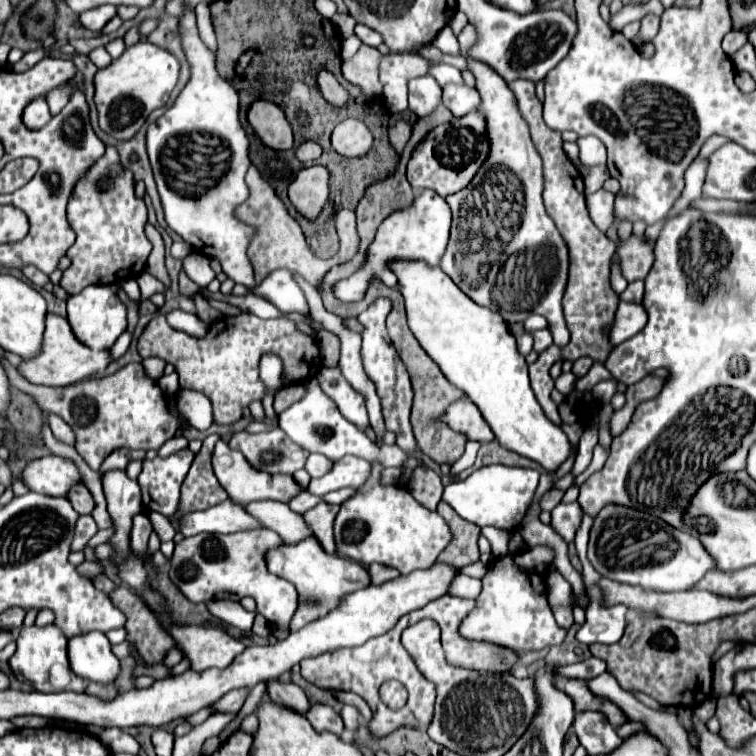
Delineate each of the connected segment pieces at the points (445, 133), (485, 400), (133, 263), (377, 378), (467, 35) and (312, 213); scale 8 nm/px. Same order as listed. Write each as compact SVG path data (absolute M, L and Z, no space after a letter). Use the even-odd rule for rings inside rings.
M469 112L467 116L453 118L447 124L435 126L425 136L425 140L417 144L407 164L407 180L413 186L413 192L431 188L445 198L465 188L465 184L469 184L477 168L485 162L487 152L489 152L489 142L485 136L485 118L481 116L481 112Z
M391 260L389 270L397 276L397 288L405 298L409 330L445 378L475 402L495 432L497 442L541 464L547 472L555 472L573 454L573 446L565 432L547 420L537 404L529 386L527 362L517 352L515 338L505 320L497 312L469 300L439 266L429 266L423 260ZM525 418L537 420L525 424Z
M109 146L103 158L77 182L67 206L67 220L77 232L75 244L67 250L71 266L61 278L67 294L79 294L89 284L121 284L143 274L153 248L145 236L147 206L135 196L133 174L121 166L115 148Z
M381 298L375 300L375 304L371 308L367 308L363 314L359 314L359 324L363 326L361 338L361 360L363 360L363 370L367 372L367 376L375 382L377 386L377 394L383 406L383 418L385 418L385 426L387 430L393 430L397 436L397 446L401 446L405 452L413 452L417 450L417 442L411 430L411 422L409 422L409 414L411 414L411 404L413 404L413 388L409 382L409 374L405 370L403 360L399 358L399 354L395 352L387 328L385 328L385 318L389 314L389 300Z
M467 24L461 34L459 34L459 44L461 44L461 54L467 56L467 48L471 48L477 42L477 30L473 24Z
M323 166L303 168L289 184L289 200L305 216L315 218L330 195L329 172Z

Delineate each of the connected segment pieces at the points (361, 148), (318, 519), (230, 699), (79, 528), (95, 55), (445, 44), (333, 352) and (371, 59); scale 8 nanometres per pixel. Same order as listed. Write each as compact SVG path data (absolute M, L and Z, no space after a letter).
M347 118L335 126L333 144L337 154L345 158L357 158L369 152L369 148L373 146L373 136L361 120Z
M319 502L315 508L311 508L309 512L305 512L305 522L311 526L315 538L319 540L319 544L325 548L325 552L335 554L335 542L333 542L333 520L339 512L339 506L327 504L327 502Z
M231 690L229 694L225 694L223 698L219 698L219 700L211 706L213 714L237 714L237 712L241 710L241 706L243 706L247 694L249 694L247 690Z
M79 516L77 524L75 524L75 536L71 542L71 550L83 550L85 544L89 542L89 538L93 538L97 534L97 524L91 516Z
M101 46L101 48L95 48L89 52L89 58L91 62L97 66L97 68L105 68L109 62L111 62L111 56L107 54L107 50Z
M446 25L446 27L437 34L437 38L433 40L433 46L437 46L441 52L447 52L447 54L459 54L457 40L455 40L455 36L453 36L449 25Z
M319 332L317 342L319 342L323 366L337 366L337 362L339 362L339 340L329 332Z
M363 46L363 52L355 54L347 62L343 62L343 76L351 82L361 86L363 96L357 102L367 100L369 96L381 96L381 84L377 78L377 66L381 60L381 52L371 46Z

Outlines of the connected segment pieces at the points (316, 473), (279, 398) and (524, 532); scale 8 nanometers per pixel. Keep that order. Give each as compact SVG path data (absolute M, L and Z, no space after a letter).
M309 454L305 470L313 476L313 478L321 478L325 472L329 472L333 468L333 462L321 454Z
M295 384L291 388L281 388L277 394L275 394L275 402L273 402L273 408L277 414L281 414L285 408L289 408L293 402L299 400L299 396L305 394L305 388L301 384Z
M553 474L541 476L541 482L539 482L535 498L533 498L533 504L529 506L531 510L525 514L525 520L523 520L521 528L519 528L519 534L523 536L523 540L529 546L547 546L547 548L552 548L555 552L553 564L557 566L557 570L565 576L565 580L571 584L575 594L583 594L583 580L581 580L581 574L569 562L567 543L561 536L557 536L551 530L549 524L541 524L539 522L539 514L541 514L539 500L551 488L551 484L553 484Z

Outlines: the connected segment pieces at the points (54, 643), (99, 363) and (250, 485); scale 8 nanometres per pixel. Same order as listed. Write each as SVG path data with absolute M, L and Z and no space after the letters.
M53 624L49 626L23 626L17 638L17 652L9 658L9 666L17 678L29 680L37 692L85 692L89 680L77 676L67 660L67 636Z
M53 312L47 314L45 320L45 334L43 334L43 346L41 352L35 358L23 360L17 370L23 378L27 378L31 384L45 384L45 386L69 386L73 382L79 380L87 380L89 376L101 374L107 366L109 366L111 358L109 358L109 350L91 350L85 348L83 344L79 344L79 340L75 340L69 322Z
M219 440L215 446L213 470L215 470L215 476L221 482L221 486L227 490L229 498L237 504L249 504L249 502L257 502L257 500L277 500L277 502L287 504L303 490L293 480L291 474L267 474L267 472L259 472L259 470L251 468L251 464L247 464L245 456L237 450L231 450L223 440Z

